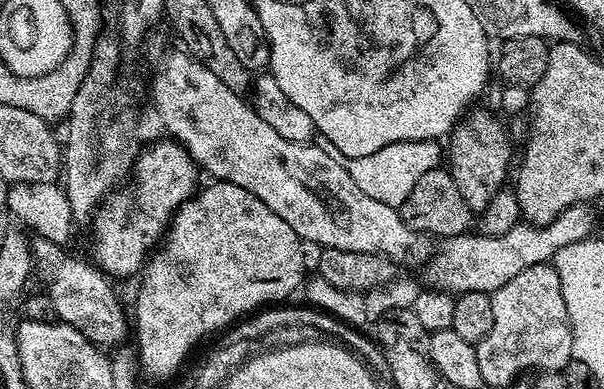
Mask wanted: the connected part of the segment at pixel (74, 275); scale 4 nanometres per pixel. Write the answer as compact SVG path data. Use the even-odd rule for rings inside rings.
M35 238L32 243L34 253L34 262L39 268L50 274L50 284L44 287L45 294L50 296L52 305L56 305L56 313L61 322L72 325L80 333L84 333L84 337L88 337L97 343L103 349L110 349L113 343L118 343L126 335L126 319L128 323L128 315L122 312L122 307L118 304L118 299L114 296L114 289L110 285L111 280L93 262L84 263L80 259L73 259L70 255L65 255L63 248L57 243L53 243L51 239Z

